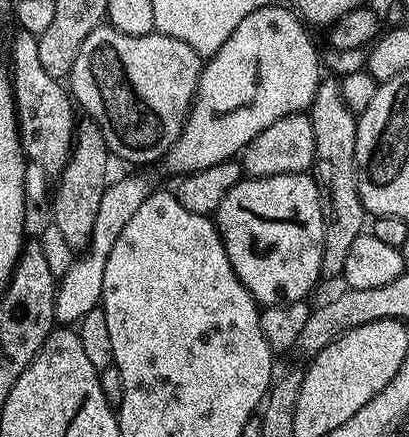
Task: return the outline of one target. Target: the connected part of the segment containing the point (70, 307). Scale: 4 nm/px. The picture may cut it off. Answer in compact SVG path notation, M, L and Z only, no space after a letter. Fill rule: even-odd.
M125 177L122 181L114 180L105 186L103 200L99 202L99 211L95 214L95 228L91 231L91 243L74 260L73 265L57 282L55 295L55 318L62 326L76 326L87 315L87 311L98 308L103 291L103 267L107 267L107 255L111 255L111 247L115 247L115 239L119 239L119 231L127 227L131 215L143 207L148 199L151 186L145 177Z

